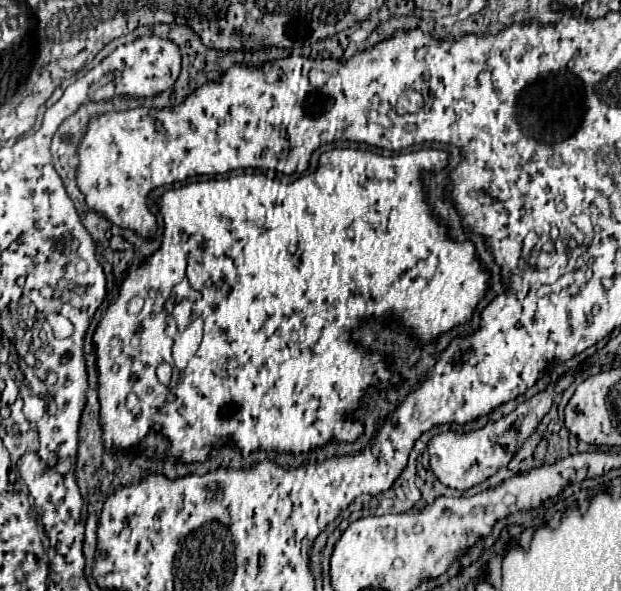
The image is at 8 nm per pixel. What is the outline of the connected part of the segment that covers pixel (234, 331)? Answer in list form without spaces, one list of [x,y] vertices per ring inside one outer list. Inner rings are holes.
[[[330,150],[320,156],[320,168],[308,176],[302,176],[290,184],[282,184],[280,180],[270,180],[264,174],[240,174],[240,176],[230,176],[230,178],[212,178],[206,182],[194,182],[176,190],[168,190],[160,198],[160,212],[164,218],[164,236],[162,236],[162,248],[150,256],[144,264],[130,268],[126,280],[120,286],[120,294],[116,300],[108,306],[108,310],[102,316],[100,326],[94,332],[94,344],[96,344],[96,356],[98,356],[98,398],[100,398],[100,422],[104,422],[104,442],[116,450],[126,450],[130,446],[140,446],[140,442],[146,442],[146,436],[158,432],[164,436],[168,444],[168,454],[176,456],[180,462],[204,462],[208,460],[208,452],[214,446],[220,446],[224,438],[232,436],[234,444],[242,450],[242,454],[248,454],[252,450],[264,448],[264,450],[278,450],[278,452],[310,452],[316,446],[324,444],[330,438],[354,442],[362,434],[362,424],[358,422],[344,422],[342,416],[346,412],[352,412],[362,398],[362,392],[370,384],[378,384],[378,388],[390,386],[398,382],[398,376],[394,376],[384,360],[380,356],[366,356],[358,348],[352,346],[350,335],[353,328],[357,327],[360,321],[374,316],[370,308],[379,310],[380,317],[385,314],[398,316],[408,330],[418,336],[420,340],[428,342],[434,336],[448,332],[450,328],[470,320],[476,304],[482,300],[486,288],[488,288],[488,274],[480,268],[476,254],[474,254],[474,244],[472,242],[452,242],[448,240],[446,232],[430,214],[430,206],[424,204],[424,194],[422,194],[422,182],[420,182],[420,170],[440,170],[446,166],[448,154],[440,150],[420,150],[420,152],[408,152],[408,154],[398,154],[398,156],[382,156],[376,152],[368,150]],[[190,266],[194,268],[194,280],[192,288],[196,288],[202,298],[194,302],[196,314],[204,320],[204,338],[202,344],[196,352],[196,356],[188,362],[184,370],[174,368],[172,382],[168,386],[158,384],[156,378],[156,366],[162,362],[172,362],[172,346],[174,340],[166,334],[166,320],[168,312],[164,308],[166,300],[170,298],[170,290],[174,288],[174,270],[184,270]],[[140,296],[144,300],[144,308],[138,314],[128,312],[128,302]],[[118,338],[122,340],[122,352],[120,356],[110,356],[110,342]],[[128,394],[136,394],[140,398],[140,414],[132,414],[126,408],[126,398]]]

